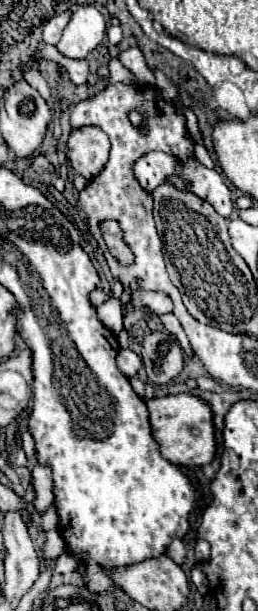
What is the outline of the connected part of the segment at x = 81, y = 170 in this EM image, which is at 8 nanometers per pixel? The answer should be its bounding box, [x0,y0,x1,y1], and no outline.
[67,127,109,179]

